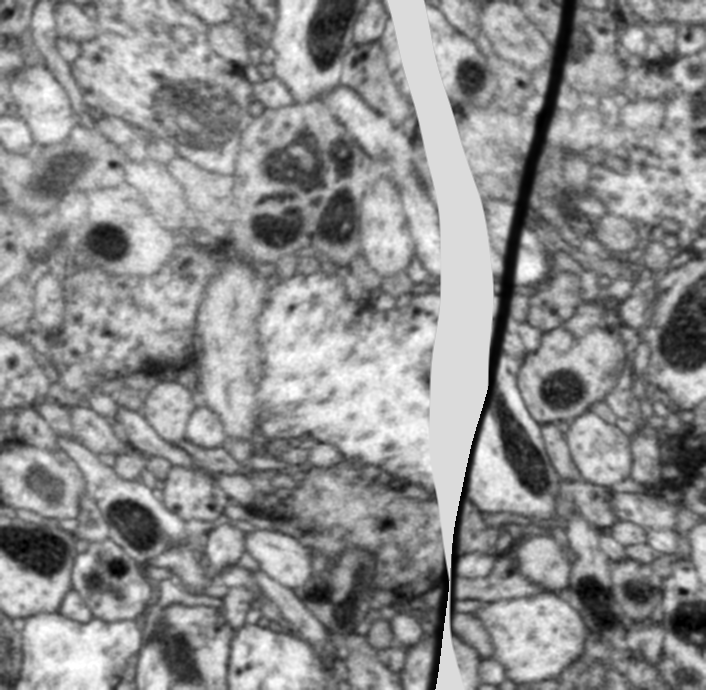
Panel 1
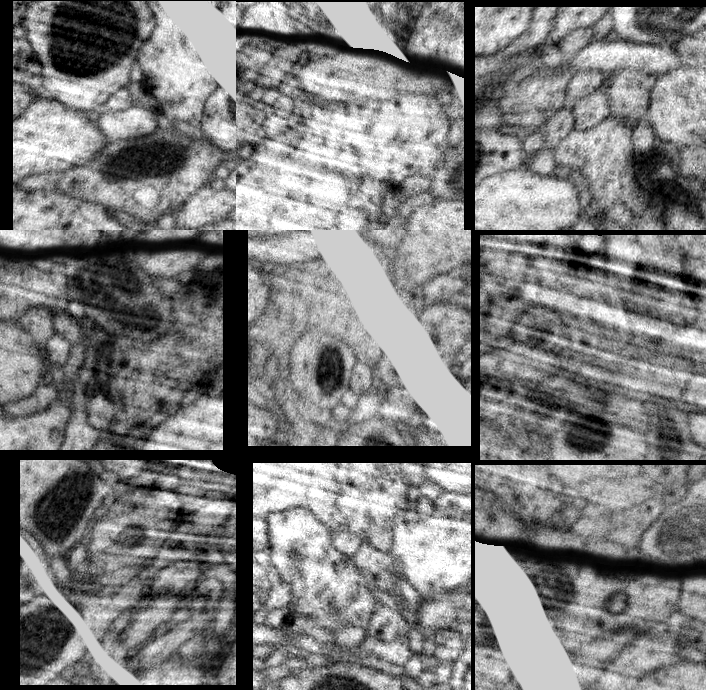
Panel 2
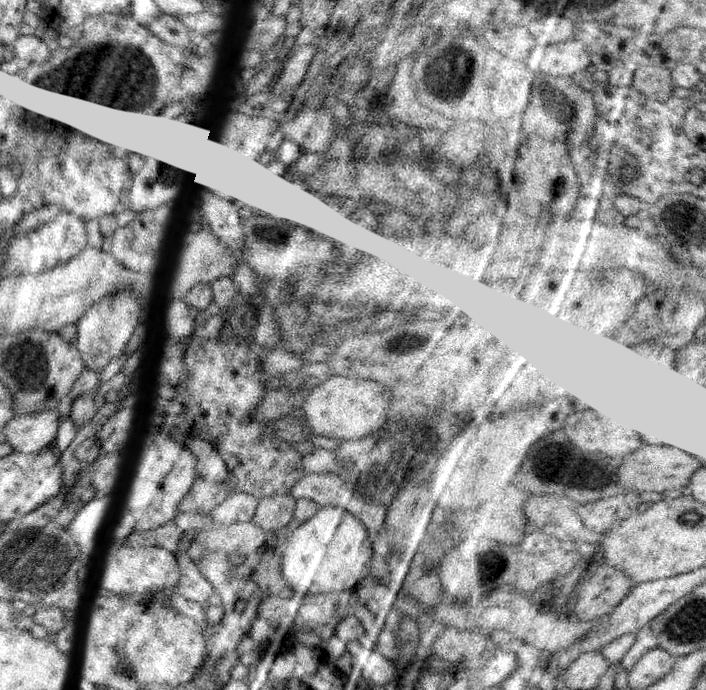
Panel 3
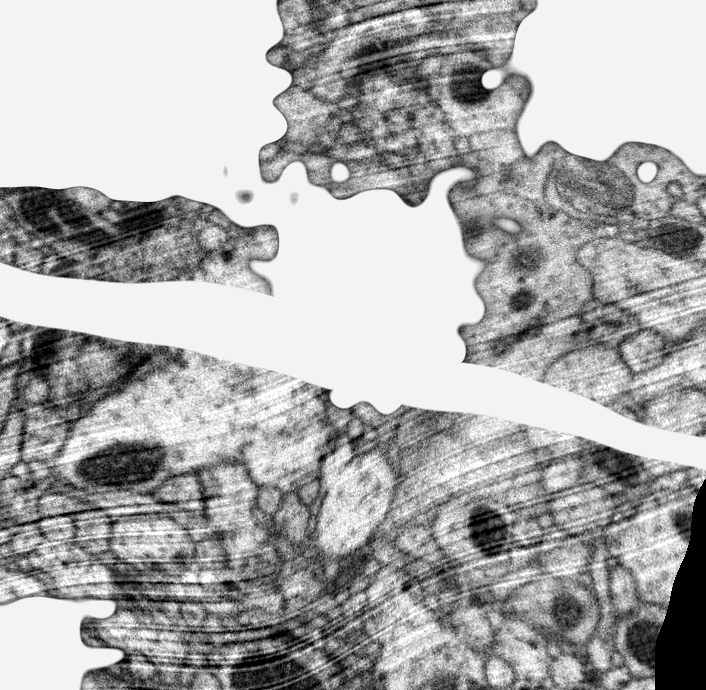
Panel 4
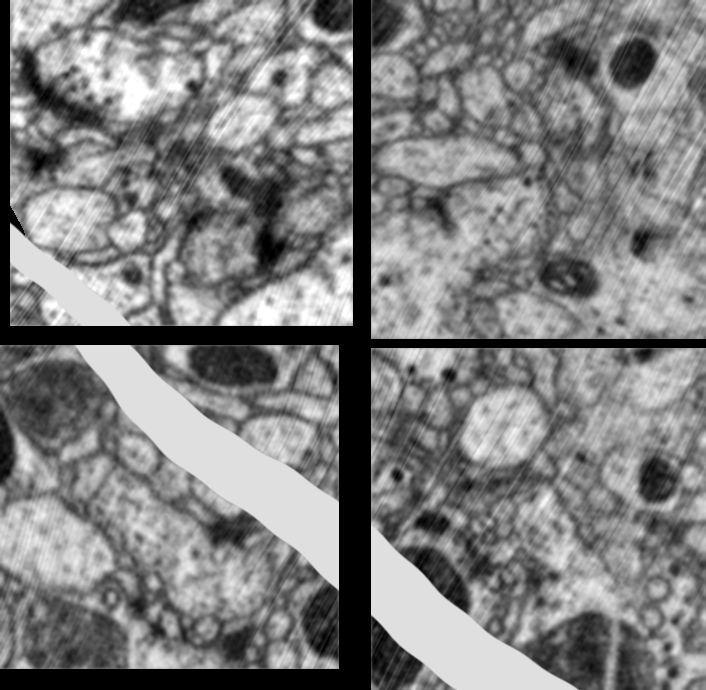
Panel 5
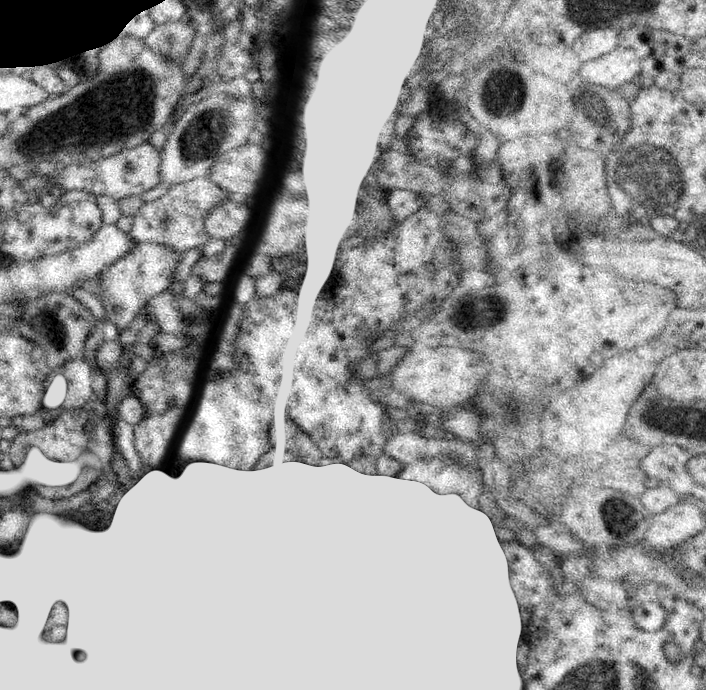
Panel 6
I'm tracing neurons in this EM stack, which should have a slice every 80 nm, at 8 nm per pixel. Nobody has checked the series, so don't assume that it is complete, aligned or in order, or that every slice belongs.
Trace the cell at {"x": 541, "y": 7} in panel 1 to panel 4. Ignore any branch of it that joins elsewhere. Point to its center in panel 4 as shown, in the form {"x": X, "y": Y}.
{"x": 567, "y": 564}

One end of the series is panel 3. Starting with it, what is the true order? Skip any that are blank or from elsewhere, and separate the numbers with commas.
3, 6, 5, 4, 2, 1

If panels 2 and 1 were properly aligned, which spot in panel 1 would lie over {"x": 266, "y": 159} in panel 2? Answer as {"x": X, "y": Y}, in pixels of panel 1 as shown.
{"x": 378, "y": 446}

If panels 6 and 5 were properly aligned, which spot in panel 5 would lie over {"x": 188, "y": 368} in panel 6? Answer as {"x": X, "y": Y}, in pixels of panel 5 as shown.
{"x": 229, "y": 243}

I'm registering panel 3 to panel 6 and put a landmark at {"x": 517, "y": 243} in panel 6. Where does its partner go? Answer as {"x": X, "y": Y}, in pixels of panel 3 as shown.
{"x": 483, "y": 248}

